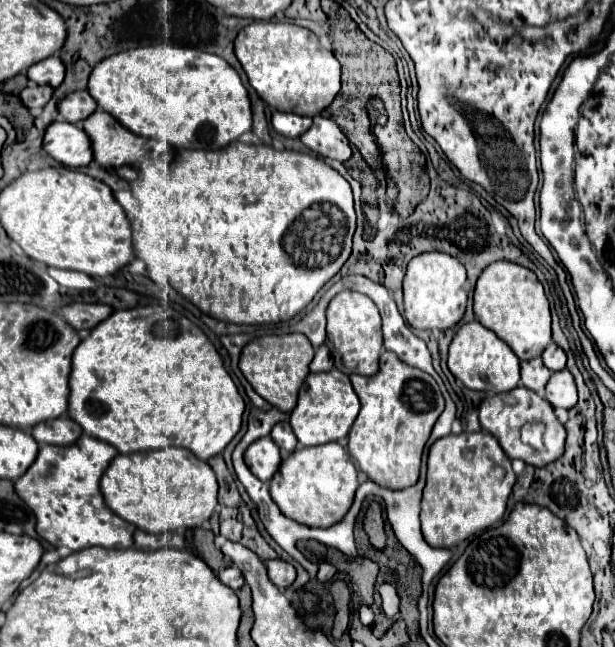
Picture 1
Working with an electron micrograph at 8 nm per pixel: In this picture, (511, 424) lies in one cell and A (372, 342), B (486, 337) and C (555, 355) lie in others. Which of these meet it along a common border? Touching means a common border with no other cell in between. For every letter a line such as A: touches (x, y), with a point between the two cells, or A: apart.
A: apart
B: touches (504, 392)
C: apart

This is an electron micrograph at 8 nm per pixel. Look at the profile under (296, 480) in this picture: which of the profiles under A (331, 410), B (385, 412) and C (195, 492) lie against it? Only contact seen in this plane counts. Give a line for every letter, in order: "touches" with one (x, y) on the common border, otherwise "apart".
A: touches (318, 444)
B: touches (348, 454)
C: apart

